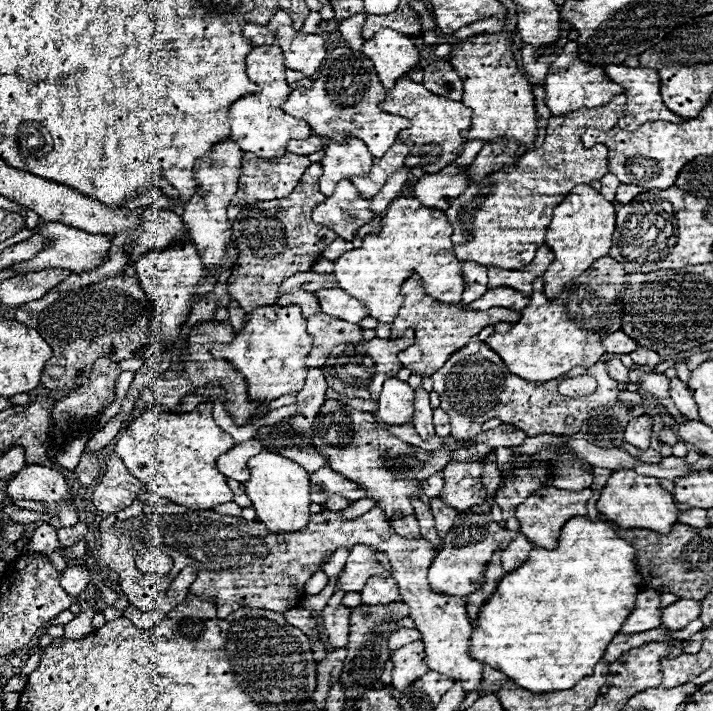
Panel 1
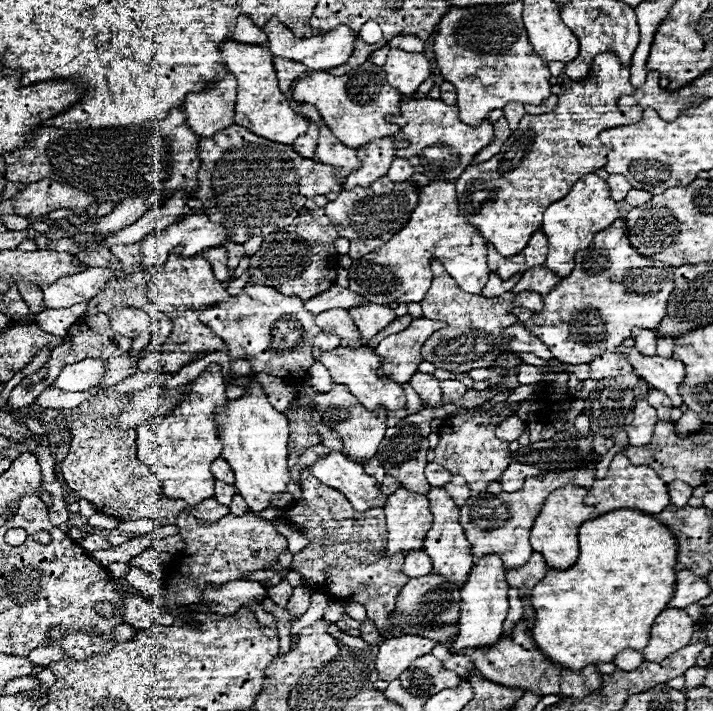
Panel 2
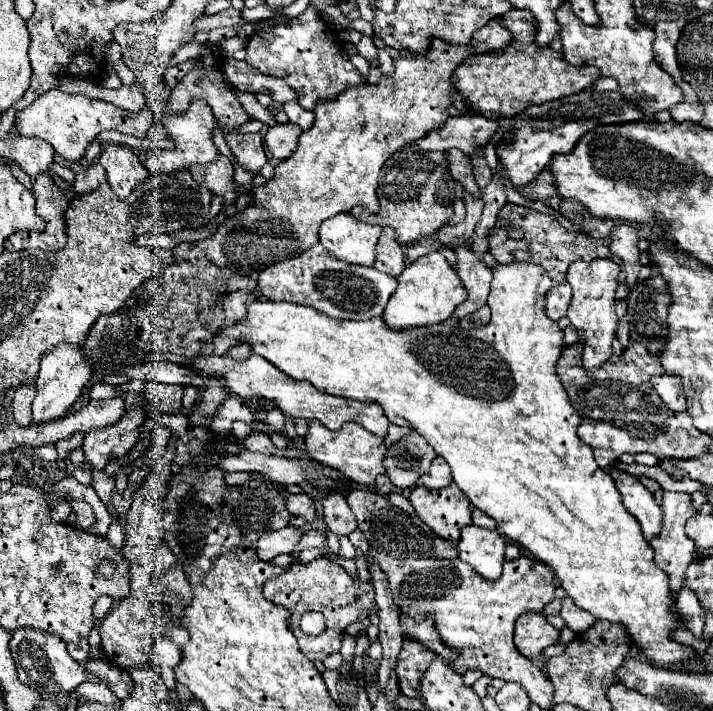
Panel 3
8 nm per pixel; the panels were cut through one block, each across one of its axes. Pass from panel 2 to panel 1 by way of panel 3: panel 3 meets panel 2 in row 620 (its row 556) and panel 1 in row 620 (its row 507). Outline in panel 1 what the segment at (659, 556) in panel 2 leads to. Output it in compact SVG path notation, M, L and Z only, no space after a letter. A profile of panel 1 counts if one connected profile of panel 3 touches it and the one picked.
M576 516L576 518L570 518L564 526L562 526L562 532L560 532L560 540L558 540L558 548L554 550L546 550L546 548L538 548L534 546L528 554L528 560L518 566L516 570L512 572L504 572L496 590L492 592L492 596L484 602L484 606L480 608L478 612L478 618L474 622L474 630L472 630L472 636L470 636L470 648L468 648L468 654L474 658L474 660L480 660L482 664L488 664L500 672L504 672L510 680L514 680L518 686L530 690L532 694L544 694L544 692L558 692L558 690L570 690L578 684L578 680L582 680L584 676L592 674L594 672L594 666L600 662L608 642L618 634L624 618L634 610L634 602L636 602L636 594L640 592L640 574L636 570L636 564L634 564L634 558L636 558L636 550L632 548L630 542L618 538L618 534L612 530L610 524L606 524L604 520L596 520L592 522L590 518L586 516Z

